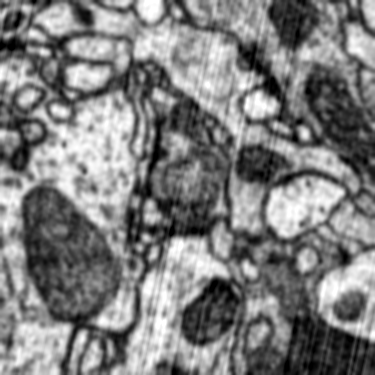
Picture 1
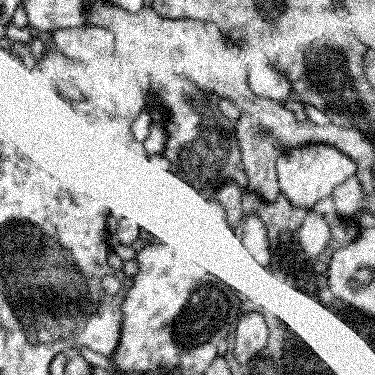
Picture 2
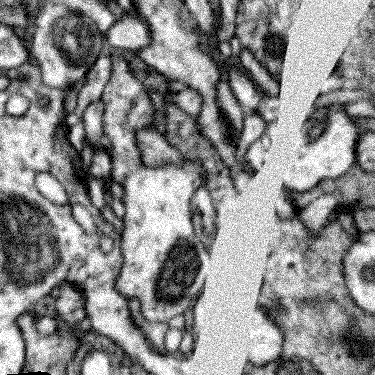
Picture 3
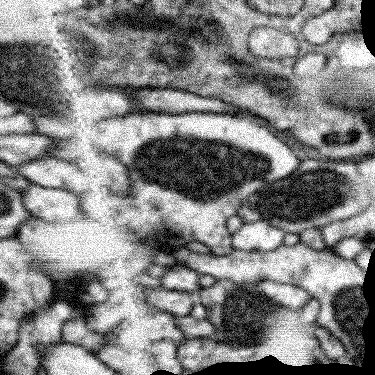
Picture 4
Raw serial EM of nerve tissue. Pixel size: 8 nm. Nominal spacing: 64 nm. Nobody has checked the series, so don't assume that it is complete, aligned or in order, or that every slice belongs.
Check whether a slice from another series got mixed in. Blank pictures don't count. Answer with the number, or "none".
4

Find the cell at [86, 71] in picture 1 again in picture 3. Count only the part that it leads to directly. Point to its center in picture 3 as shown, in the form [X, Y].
[0, 46]

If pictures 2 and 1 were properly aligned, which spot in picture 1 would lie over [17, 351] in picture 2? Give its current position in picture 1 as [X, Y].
[39, 326]

